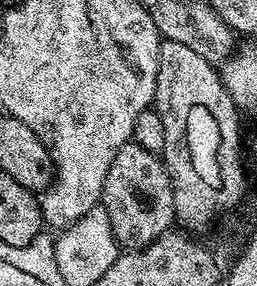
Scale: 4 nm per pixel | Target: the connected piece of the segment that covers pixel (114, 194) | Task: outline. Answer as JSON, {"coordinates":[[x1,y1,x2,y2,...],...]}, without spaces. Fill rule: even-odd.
{"coordinates":[[130,141,118,149,118,157,106,173,102,205,110,217,110,229,117,244,128,251,138,251,158,241,164,234,173,230,176,223,172,182,165,169,161,156,147,151,137,141]]}

